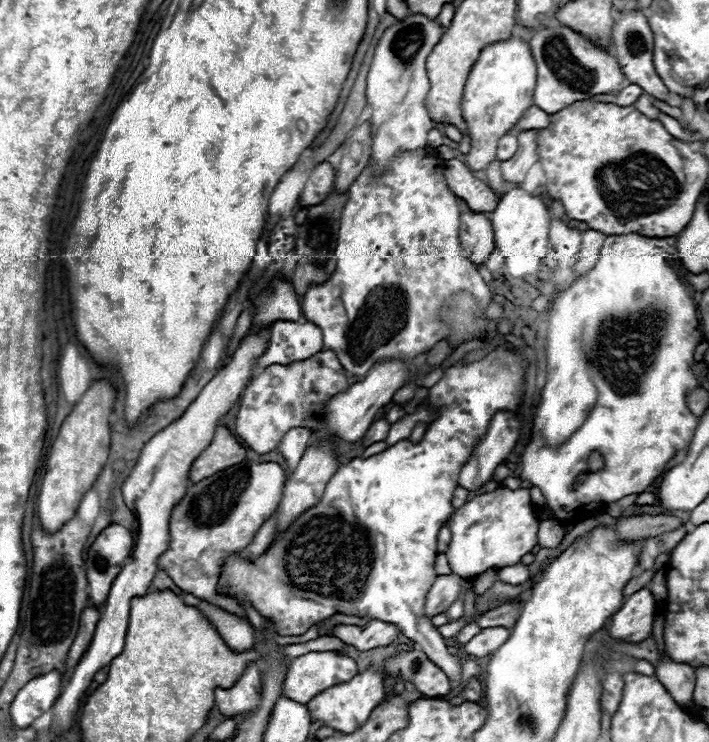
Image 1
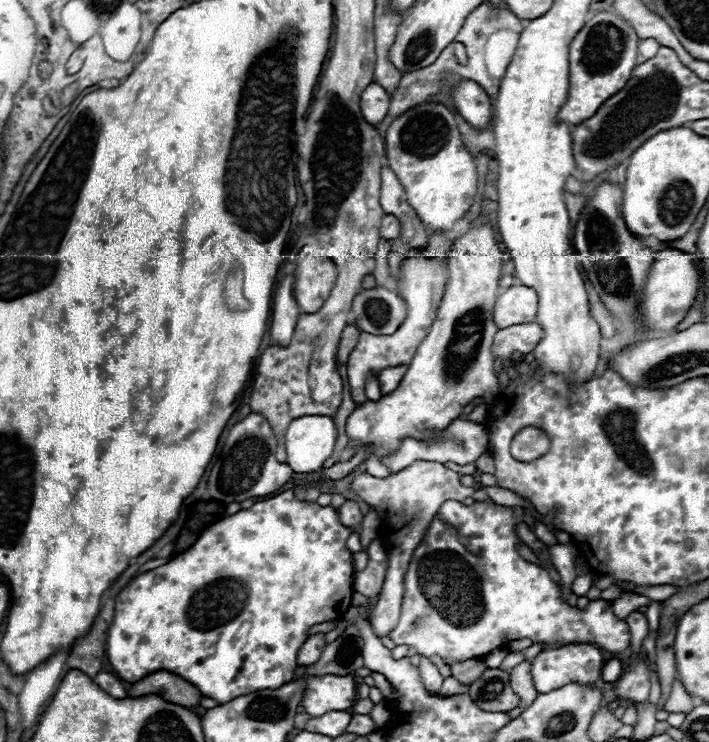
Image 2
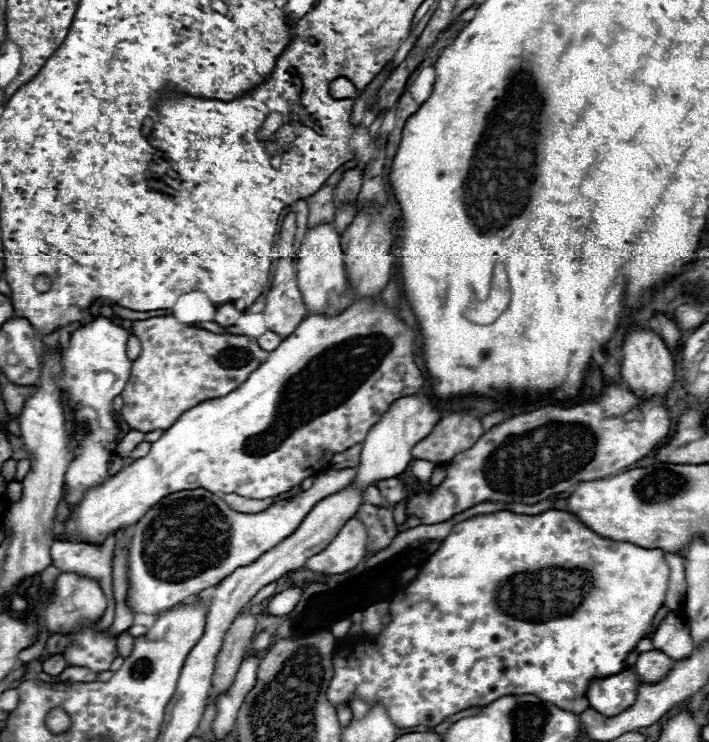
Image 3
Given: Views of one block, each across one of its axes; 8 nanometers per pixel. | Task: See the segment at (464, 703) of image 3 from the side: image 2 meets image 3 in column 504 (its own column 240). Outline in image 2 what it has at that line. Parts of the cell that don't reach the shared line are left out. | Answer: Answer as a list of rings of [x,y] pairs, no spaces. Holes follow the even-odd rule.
[[[292,490],[276,494],[270,500],[256,502],[248,510],[240,510],[228,518],[214,522],[198,536],[194,546],[190,546],[186,552],[178,554],[168,564],[136,576],[118,594],[116,608],[114,608],[114,622],[108,628],[108,638],[106,638],[106,654],[108,654],[108,660],[114,668],[114,672],[122,680],[134,684],[136,680],[140,680],[140,676],[144,676],[144,672],[156,672],[156,668],[168,668],[168,672],[176,672],[178,676],[184,676],[184,680],[194,684],[204,696],[216,700],[218,704],[230,702],[238,696],[244,696],[244,694],[250,694],[256,690],[266,690],[266,688],[274,690],[286,682],[292,682],[294,670],[298,668],[296,654],[302,648],[304,640],[310,636],[308,630],[320,622],[340,620],[344,616],[344,612],[350,608],[350,600],[354,594],[354,560],[352,560],[352,552],[346,548],[346,540],[352,532],[354,532],[352,528],[348,528],[340,522],[338,510],[334,506],[320,506],[316,502],[296,500]]]

